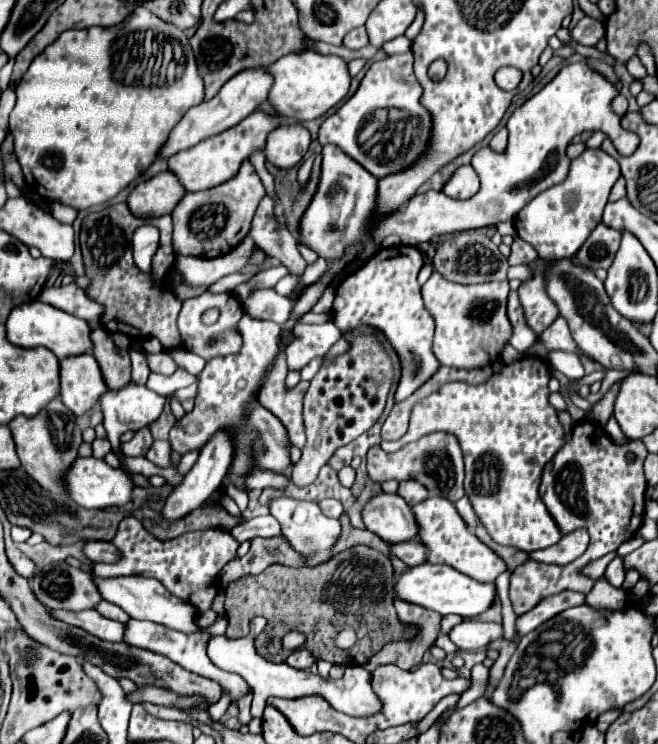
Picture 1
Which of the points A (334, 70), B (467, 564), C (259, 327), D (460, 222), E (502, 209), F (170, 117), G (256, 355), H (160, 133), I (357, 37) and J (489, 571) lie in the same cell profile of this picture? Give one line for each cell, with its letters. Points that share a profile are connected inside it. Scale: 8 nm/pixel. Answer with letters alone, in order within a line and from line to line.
A
B J
C G
D E
F H
I

